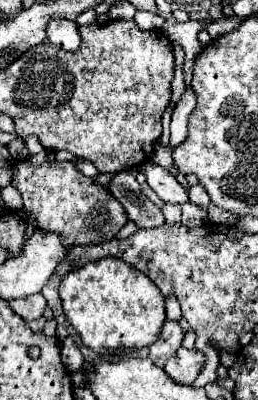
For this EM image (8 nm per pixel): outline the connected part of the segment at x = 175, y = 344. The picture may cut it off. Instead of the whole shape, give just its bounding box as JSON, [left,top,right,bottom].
[149,321,183,367]

